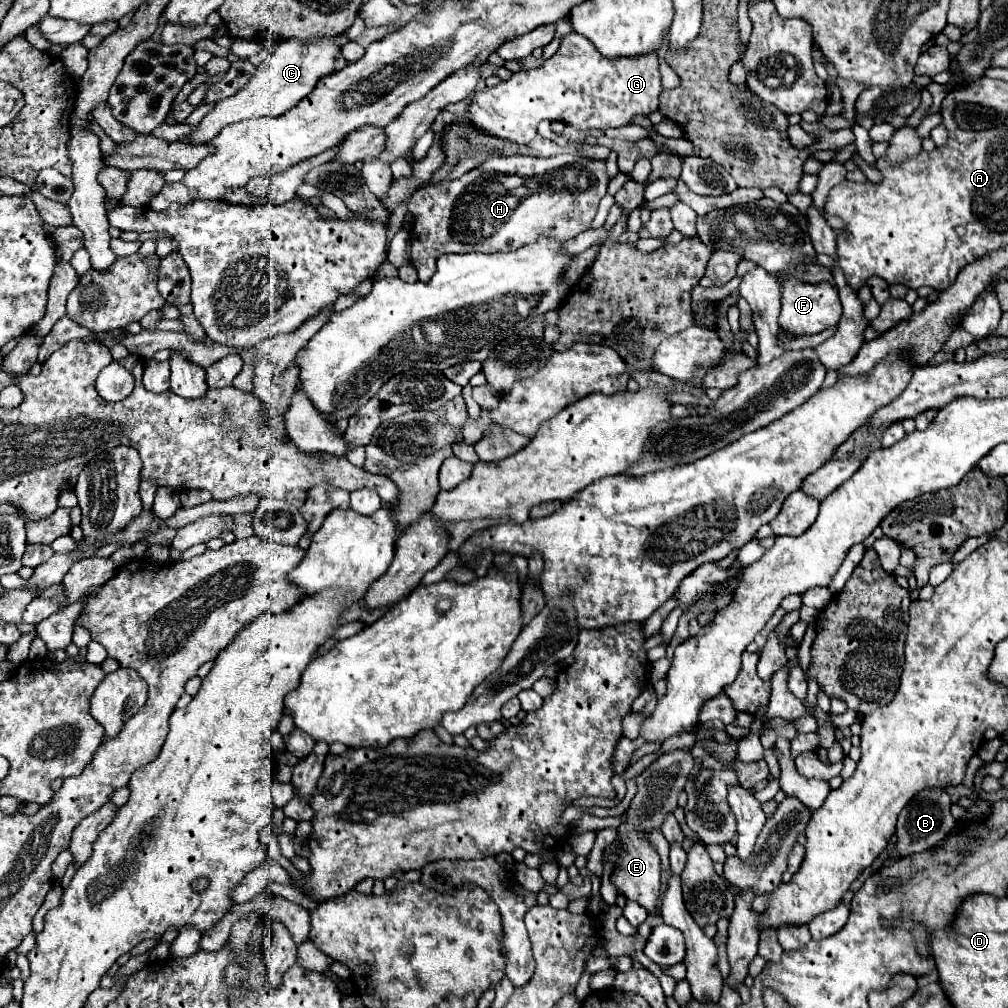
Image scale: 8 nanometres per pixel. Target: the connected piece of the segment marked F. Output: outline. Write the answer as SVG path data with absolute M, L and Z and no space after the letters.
M790 279L782 285L782 313L780 313L780 329L790 331L794 335L816 335L840 321L842 305L838 299L838 291L830 283L808 285L798 279Z

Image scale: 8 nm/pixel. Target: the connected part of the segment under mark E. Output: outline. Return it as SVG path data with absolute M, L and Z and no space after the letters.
M678 749L660 755L642 775L636 777L636 795L624 813L624 823L618 827L618 849L620 853L606 853L606 863L614 865L610 881L616 887L618 893L622 893L626 899L638 901L642 907L652 913L656 909L656 899L660 895L660 855L656 847L648 839L646 829L660 829L664 823L664 817L668 813L674 813L678 807L678 795L684 791L684 785L688 781L688 773L694 769L694 757L688 749Z

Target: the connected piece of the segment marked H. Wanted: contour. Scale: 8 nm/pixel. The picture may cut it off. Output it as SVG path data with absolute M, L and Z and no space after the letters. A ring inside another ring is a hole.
M554 155L554 157L500 157L488 159L484 165L476 167L474 171L462 175L454 181L442 181L436 185L428 185L418 189L412 199L408 201L408 211L414 215L412 225L412 265L418 271L420 281L428 281L436 271L436 259L444 253L496 253L518 249L520 245L532 243L540 233L546 233L554 239L572 239L578 233L586 231L592 225L600 199L606 195L608 189L608 175L604 161L588 161L578 155ZM514 175L516 183L514 189L506 185L508 177Z

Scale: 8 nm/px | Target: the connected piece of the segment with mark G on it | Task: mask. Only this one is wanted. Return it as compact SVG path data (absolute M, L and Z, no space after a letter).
M572 31L562 37L560 49L542 67L518 71L496 87L478 89L468 113L478 129L524 145L534 139L536 125L542 119L600 131L628 125L634 115L648 115L658 109L660 91L656 55L608 59L586 37Z

